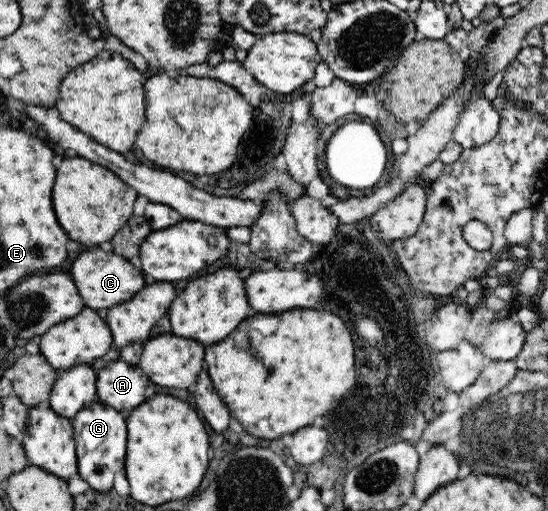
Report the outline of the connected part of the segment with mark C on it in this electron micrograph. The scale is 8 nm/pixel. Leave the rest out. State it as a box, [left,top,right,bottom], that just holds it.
[72,247,146,310]

